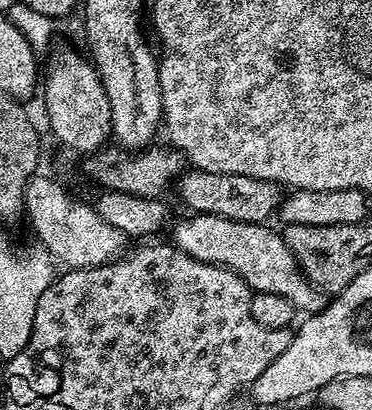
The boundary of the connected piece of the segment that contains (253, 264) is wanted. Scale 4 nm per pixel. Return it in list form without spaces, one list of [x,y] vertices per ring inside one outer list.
[[[192,213],[187,217],[191,218],[183,218],[175,227],[170,227],[170,241],[181,252],[237,272],[252,291],[277,292],[277,296],[285,296],[285,300],[304,315],[317,314],[327,307],[328,295],[304,276],[278,229],[270,230],[270,225],[257,222],[234,222],[216,214]]]

